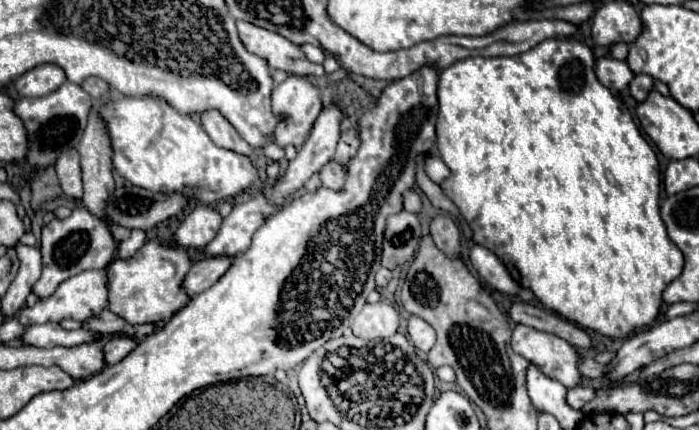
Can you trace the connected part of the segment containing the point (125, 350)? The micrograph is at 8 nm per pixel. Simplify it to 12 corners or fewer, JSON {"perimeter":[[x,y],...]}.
{"perimeter":[[112,337],[104,343],[104,361],[114,365],[134,347],[132,337]]}

